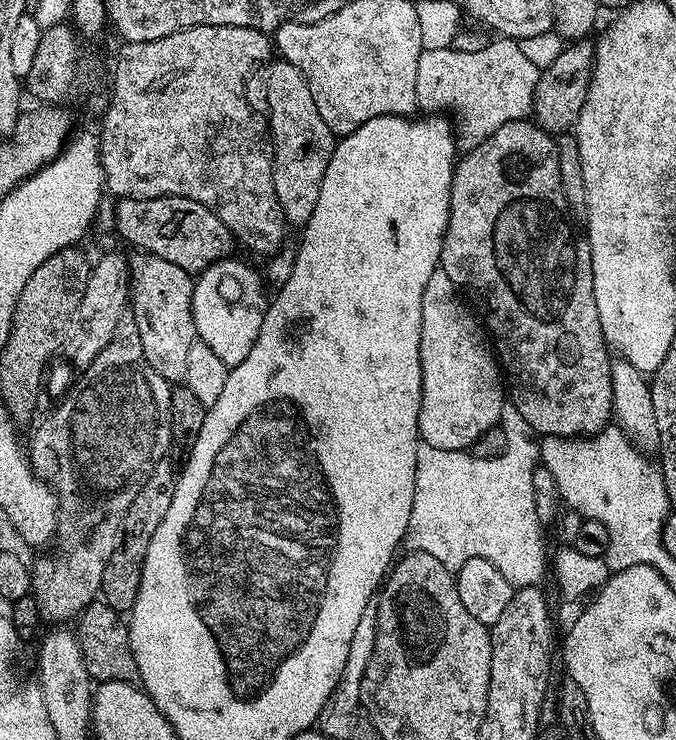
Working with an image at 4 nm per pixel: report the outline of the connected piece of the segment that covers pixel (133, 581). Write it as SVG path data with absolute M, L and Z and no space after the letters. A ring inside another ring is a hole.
M167 459L159 460L156 469L150 474L150 478L138 490L138 498L128 511L128 519L124 521L122 529L122 543L116 549L116 553L108 560L106 570L102 574L102 586L100 596L103 603L108 604L115 612L121 614L131 613L134 602L138 598L138 586L142 582L142 566L146 558L146 550L150 546L150 538L154 538L154 530L158 530L158 522L166 518L166 510L170 510L170 502L174 498L177 473L172 472Z

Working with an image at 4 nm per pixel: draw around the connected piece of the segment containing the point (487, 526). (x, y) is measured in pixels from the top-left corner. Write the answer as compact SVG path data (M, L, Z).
M505 407L503 428L508 449L501 456L471 456L473 453L468 450L451 452L421 443L416 459L414 502L406 544L413 552L434 554L442 566L453 570L459 570L468 559L488 559L516 588L531 588L541 583L540 579L548 568L548 552L544 549L545 529L535 510L533 479L538 465L538 444L528 423L514 407Z

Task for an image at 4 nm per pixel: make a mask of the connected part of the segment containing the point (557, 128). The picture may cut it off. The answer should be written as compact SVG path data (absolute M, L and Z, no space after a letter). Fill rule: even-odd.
M588 40L569 43L561 50L558 58L540 73L540 81L532 99L535 123L546 132L568 134L575 129L582 114L582 106L588 97L592 81L592 65L596 59L596 49Z

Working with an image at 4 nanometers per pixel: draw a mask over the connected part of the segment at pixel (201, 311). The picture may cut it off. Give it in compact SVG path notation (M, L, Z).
M222 259L210 265L199 273L194 284L197 337L205 347L214 350L229 368L240 365L246 354L250 354L254 342L260 337L270 303L269 293L264 293L259 274L234 259Z

